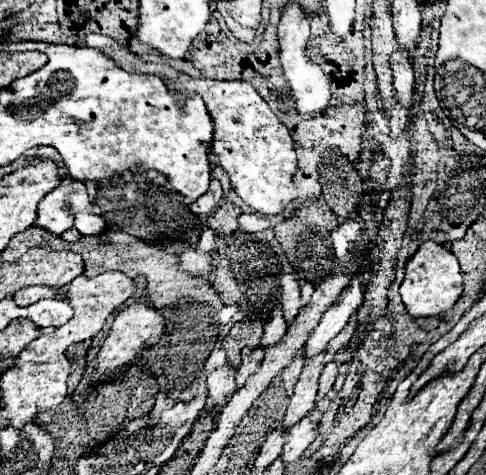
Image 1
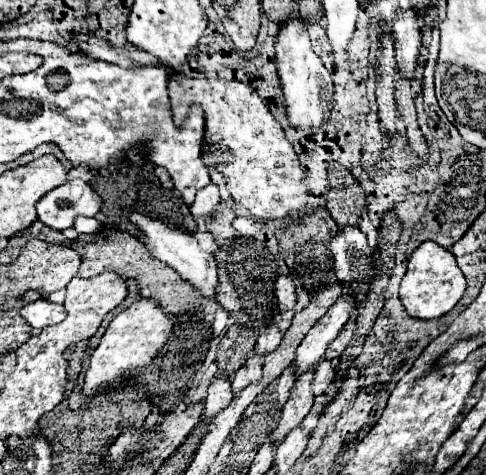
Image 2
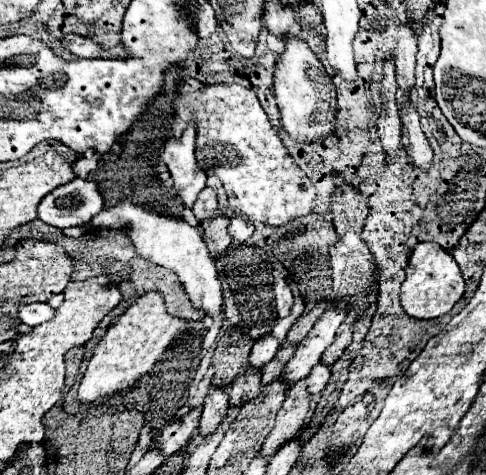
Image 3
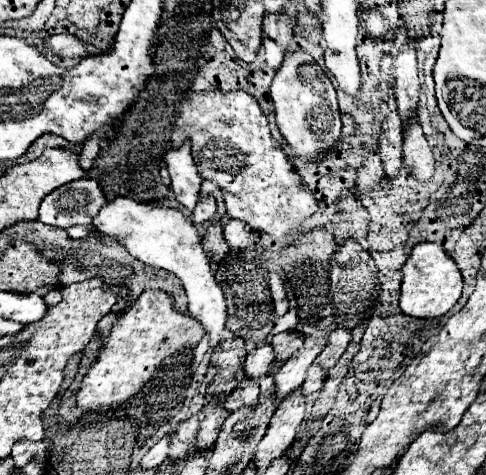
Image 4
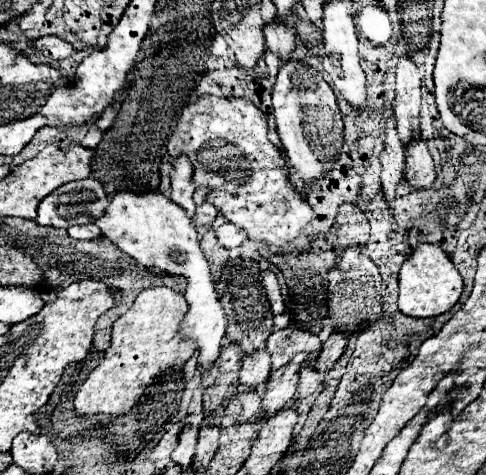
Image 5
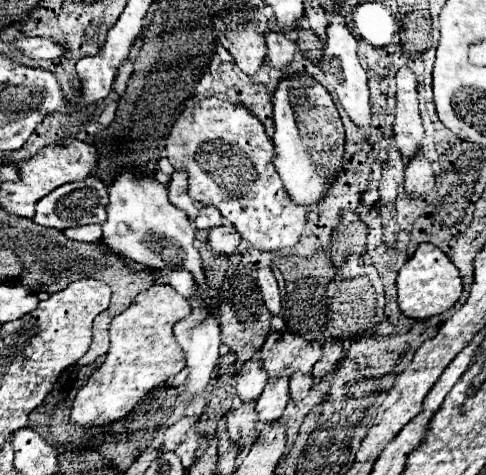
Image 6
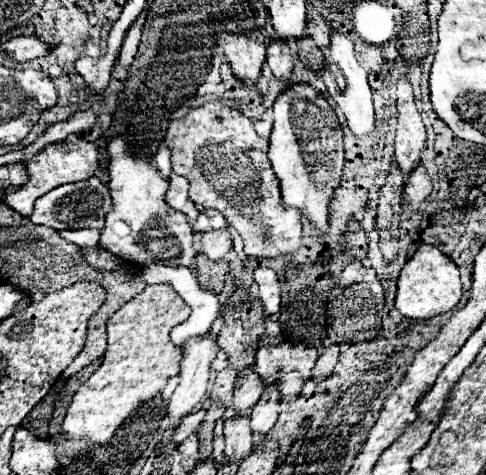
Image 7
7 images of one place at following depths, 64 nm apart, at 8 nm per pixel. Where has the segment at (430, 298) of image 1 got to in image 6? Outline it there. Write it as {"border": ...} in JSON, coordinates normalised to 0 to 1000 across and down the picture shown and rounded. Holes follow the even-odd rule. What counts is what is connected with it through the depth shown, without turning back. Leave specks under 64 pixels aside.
{"border":[[[864,514],[852,531],[852,539],[827,560],[819,585],[819,648],[831,665],[852,674],[889,669],[897,661],[909,661],[926,653],[947,619],[951,619],[951,589],[942,564],[930,556],[930,547],[893,514]]]}

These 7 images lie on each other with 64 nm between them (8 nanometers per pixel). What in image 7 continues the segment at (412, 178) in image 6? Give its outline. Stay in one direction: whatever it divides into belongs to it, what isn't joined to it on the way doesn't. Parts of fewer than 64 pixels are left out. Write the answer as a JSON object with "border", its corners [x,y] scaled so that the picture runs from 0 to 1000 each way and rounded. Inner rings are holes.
{"border":[[[856,349],[852,362],[831,379],[831,425],[844,442],[864,438],[864,429],[872,425],[872,417],[885,408],[889,387],[885,375],[877,366],[877,358],[868,349]]]}

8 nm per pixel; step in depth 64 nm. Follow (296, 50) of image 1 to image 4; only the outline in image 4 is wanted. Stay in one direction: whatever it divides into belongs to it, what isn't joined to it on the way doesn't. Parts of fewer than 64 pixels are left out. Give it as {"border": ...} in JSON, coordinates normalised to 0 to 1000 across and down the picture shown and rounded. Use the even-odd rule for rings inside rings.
{"border":[[[626,105],[588,114],[556,181],[556,202],[568,227],[568,261],[588,303],[621,341],[650,337],[658,324],[671,324],[700,295],[704,278],[687,181],[675,168],[675,160],[667,160],[658,139],[634,135],[646,135],[646,126]]]}

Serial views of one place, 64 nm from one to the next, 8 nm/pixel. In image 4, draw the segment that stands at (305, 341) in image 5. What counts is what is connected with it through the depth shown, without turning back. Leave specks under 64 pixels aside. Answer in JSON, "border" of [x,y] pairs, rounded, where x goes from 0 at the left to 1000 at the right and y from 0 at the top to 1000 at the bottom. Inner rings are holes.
{"border":[[[588,695],[588,699],[564,703],[556,712],[556,724],[564,733],[568,762],[580,766],[584,758],[593,758],[593,749],[601,749],[601,741],[609,741],[609,733],[617,733],[617,724],[626,724],[626,707],[630,703],[617,703],[609,695]]]}

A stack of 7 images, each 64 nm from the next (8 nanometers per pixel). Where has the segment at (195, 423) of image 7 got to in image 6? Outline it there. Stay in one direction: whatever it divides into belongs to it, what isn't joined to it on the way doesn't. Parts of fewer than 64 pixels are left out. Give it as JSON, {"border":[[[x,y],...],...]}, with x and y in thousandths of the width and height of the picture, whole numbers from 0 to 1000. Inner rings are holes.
{"border":[[[379,876],[379,880],[366,884],[358,897],[350,897],[350,901],[342,905],[331,952],[360,949],[362,943],[370,939],[370,931],[374,931],[379,909],[387,909],[387,901],[403,897],[403,888],[407,888],[407,880],[399,880],[399,876]]]}

